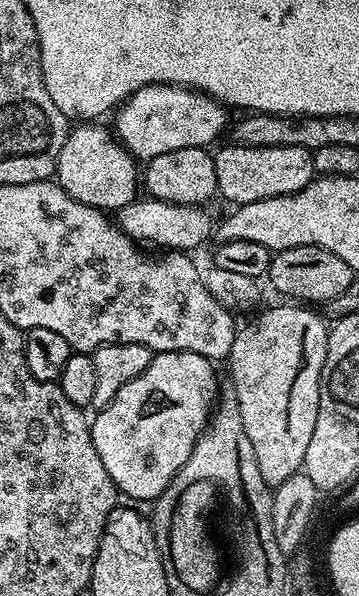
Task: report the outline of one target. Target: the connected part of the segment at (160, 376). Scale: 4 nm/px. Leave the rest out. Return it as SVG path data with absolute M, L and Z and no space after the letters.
M189 351L153 354L150 365L146 365L134 381L126 381L126 385L118 389L114 401L95 412L96 419L94 415L90 423L94 449L98 449L98 457L102 457L102 465L106 465L106 473L110 473L121 496L155 501L167 487L172 486L176 471L186 465L194 445L212 417L218 399L216 371L212 367L215 367L213 360Z

